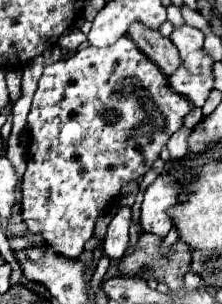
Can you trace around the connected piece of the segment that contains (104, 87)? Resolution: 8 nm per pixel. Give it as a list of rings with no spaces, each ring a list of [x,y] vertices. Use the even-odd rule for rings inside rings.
[[[120,37],[114,45],[106,47],[106,49],[98,49],[98,47],[86,47],[80,49],[78,53],[74,53],[70,59],[60,59],[58,63],[46,65],[44,73],[38,81],[38,89],[34,93],[34,101],[32,101],[32,109],[28,115],[28,167],[24,173],[24,181],[22,181],[22,203],[20,203],[20,213],[24,223],[28,225],[30,233],[34,235],[42,235],[58,253],[70,257],[70,259],[78,259],[84,251],[84,243],[94,235],[94,223],[96,217],[110,205],[114,205],[120,189],[130,183],[130,181],[142,181],[144,173],[152,167],[154,159],[160,155],[162,147],[168,143],[168,139],[182,127],[184,117],[190,113],[192,105],[186,103],[186,99],[182,99],[182,95],[174,95],[174,91],[170,91],[170,87],[166,87],[166,77],[164,73],[158,69],[158,65],[154,65],[136,45],[130,37]]]

